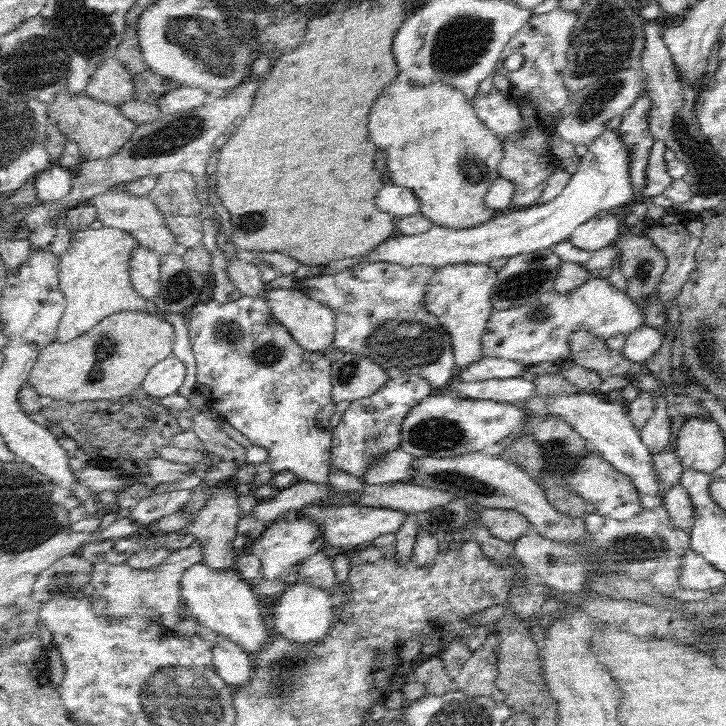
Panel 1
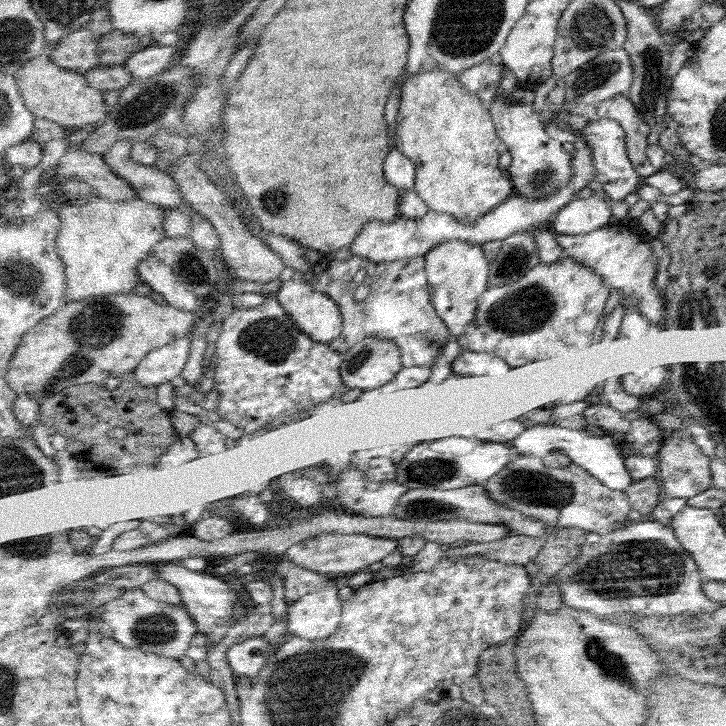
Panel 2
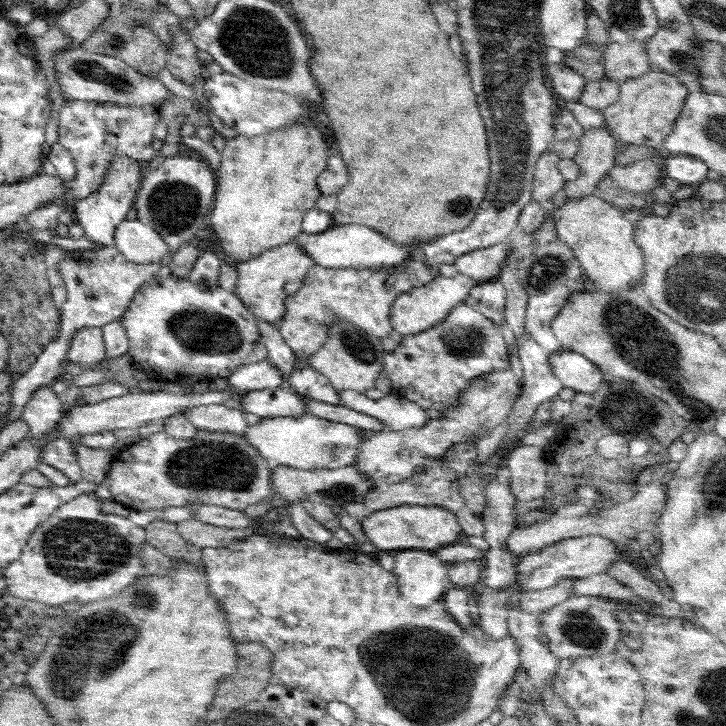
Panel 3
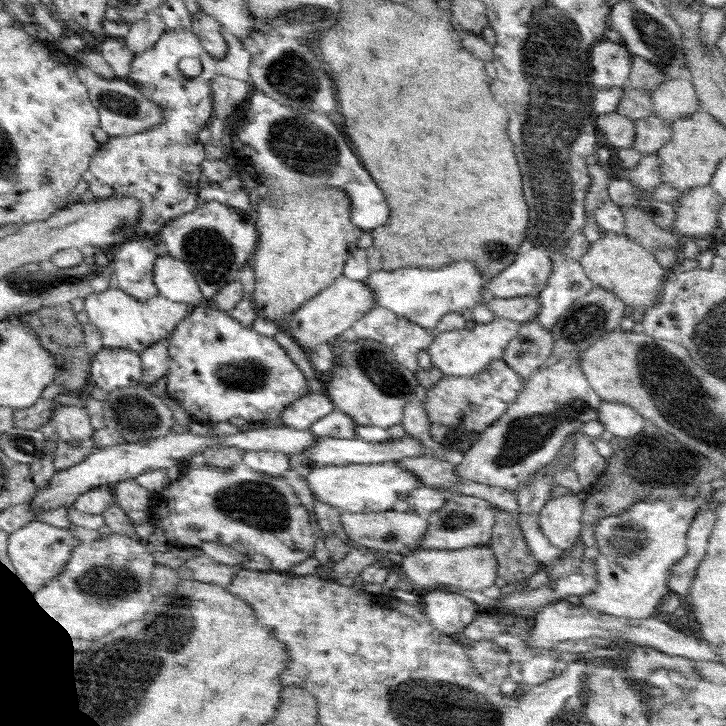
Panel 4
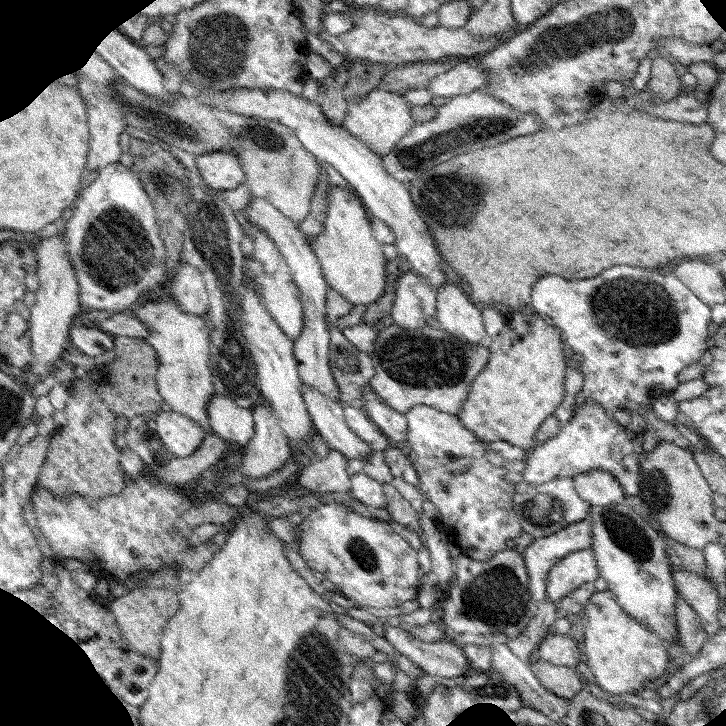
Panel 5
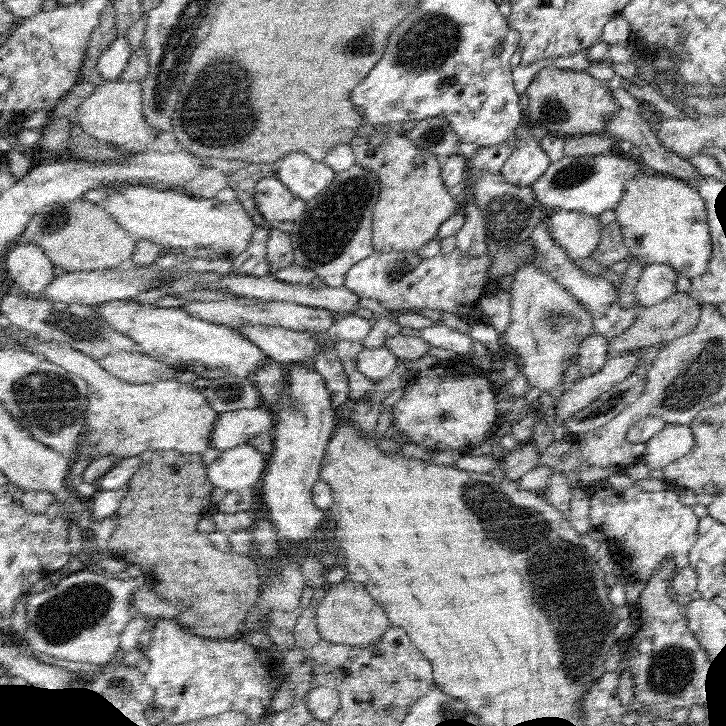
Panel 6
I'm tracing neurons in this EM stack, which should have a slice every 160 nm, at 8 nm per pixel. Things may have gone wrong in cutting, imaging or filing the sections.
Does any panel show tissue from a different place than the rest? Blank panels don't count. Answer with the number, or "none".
none

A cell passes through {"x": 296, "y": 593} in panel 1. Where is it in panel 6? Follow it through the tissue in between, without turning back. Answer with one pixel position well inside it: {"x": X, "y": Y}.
{"x": 240, "y": 467}

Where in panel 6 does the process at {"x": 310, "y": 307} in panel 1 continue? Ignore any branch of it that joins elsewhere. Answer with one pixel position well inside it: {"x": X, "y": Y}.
{"x": 214, "y": 230}

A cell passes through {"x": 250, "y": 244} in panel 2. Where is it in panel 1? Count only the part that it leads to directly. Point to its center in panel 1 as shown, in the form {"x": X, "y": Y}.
{"x": 245, "y": 277}

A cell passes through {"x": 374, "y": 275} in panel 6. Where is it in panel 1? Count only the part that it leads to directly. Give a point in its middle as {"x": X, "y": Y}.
{"x": 534, "y": 333}

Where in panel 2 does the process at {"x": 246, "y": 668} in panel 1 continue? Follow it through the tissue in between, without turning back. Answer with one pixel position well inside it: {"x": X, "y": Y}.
{"x": 245, "y": 658}

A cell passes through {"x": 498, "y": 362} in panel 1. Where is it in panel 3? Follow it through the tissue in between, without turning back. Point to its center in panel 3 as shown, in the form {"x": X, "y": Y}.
{"x": 261, "y": 376}

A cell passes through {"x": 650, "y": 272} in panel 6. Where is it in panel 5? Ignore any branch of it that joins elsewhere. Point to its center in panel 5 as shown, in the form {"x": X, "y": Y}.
{"x": 561, "y": 651}

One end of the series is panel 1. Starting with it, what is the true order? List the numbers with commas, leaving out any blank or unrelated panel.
1, 2, 3, 4, 5, 6

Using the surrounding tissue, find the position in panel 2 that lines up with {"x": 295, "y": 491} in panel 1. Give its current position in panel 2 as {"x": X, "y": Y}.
{"x": 294, "y": 521}

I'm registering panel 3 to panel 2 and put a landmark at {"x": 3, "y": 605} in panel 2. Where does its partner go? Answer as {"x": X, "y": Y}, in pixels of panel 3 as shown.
{"x": 720, "y": 605}

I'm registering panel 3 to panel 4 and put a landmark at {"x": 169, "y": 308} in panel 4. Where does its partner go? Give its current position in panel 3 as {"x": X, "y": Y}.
{"x": 133, "y": 269}

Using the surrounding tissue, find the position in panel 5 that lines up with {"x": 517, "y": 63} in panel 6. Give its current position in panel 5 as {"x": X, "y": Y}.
{"x": 676, "y": 405}

